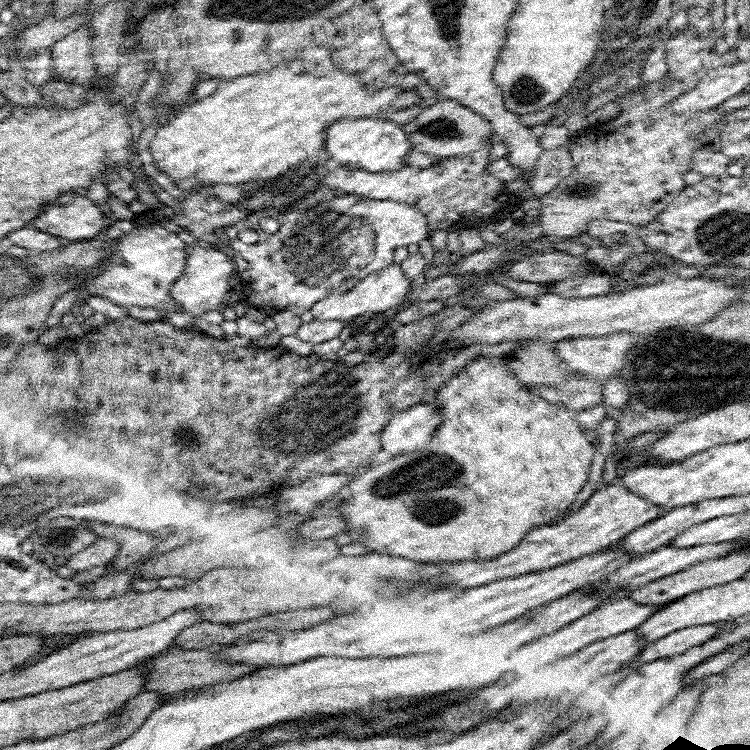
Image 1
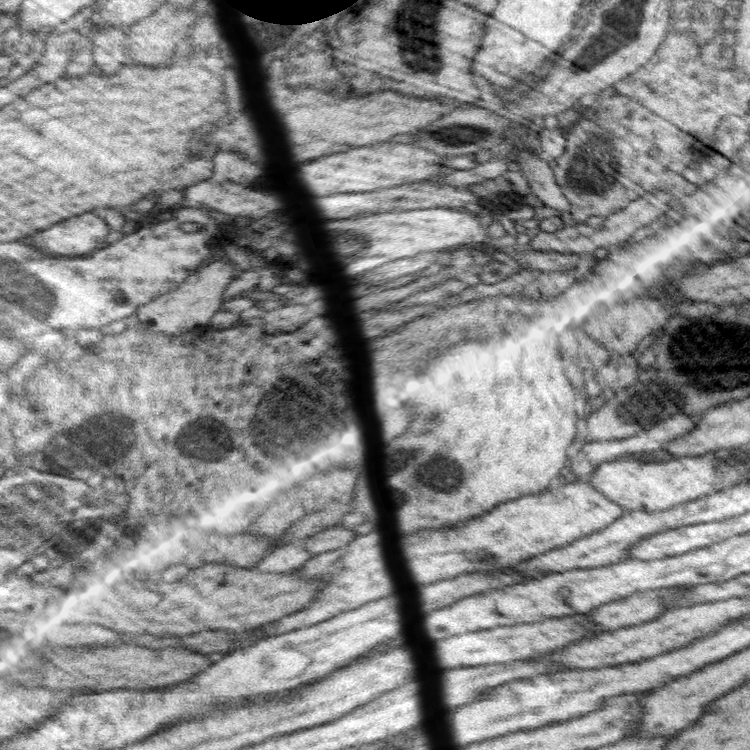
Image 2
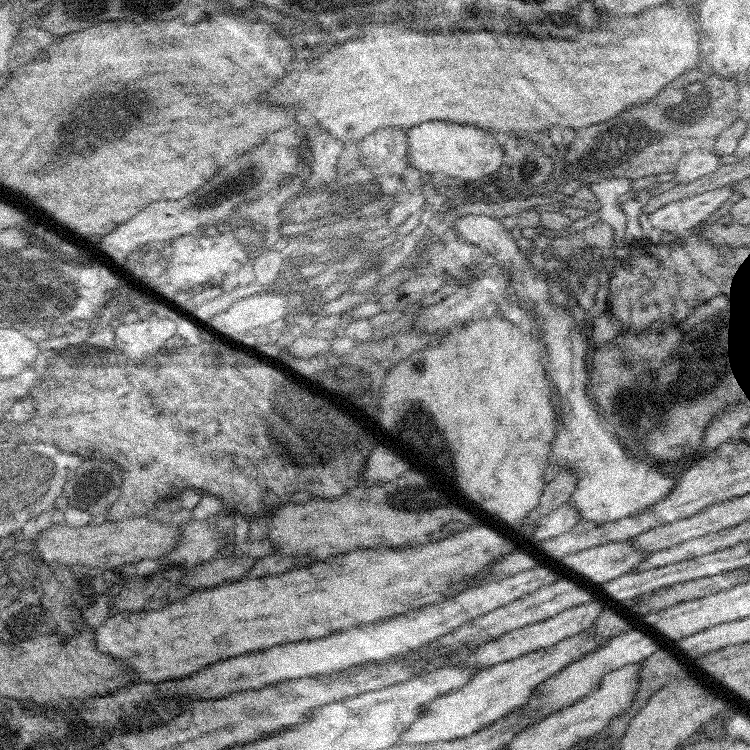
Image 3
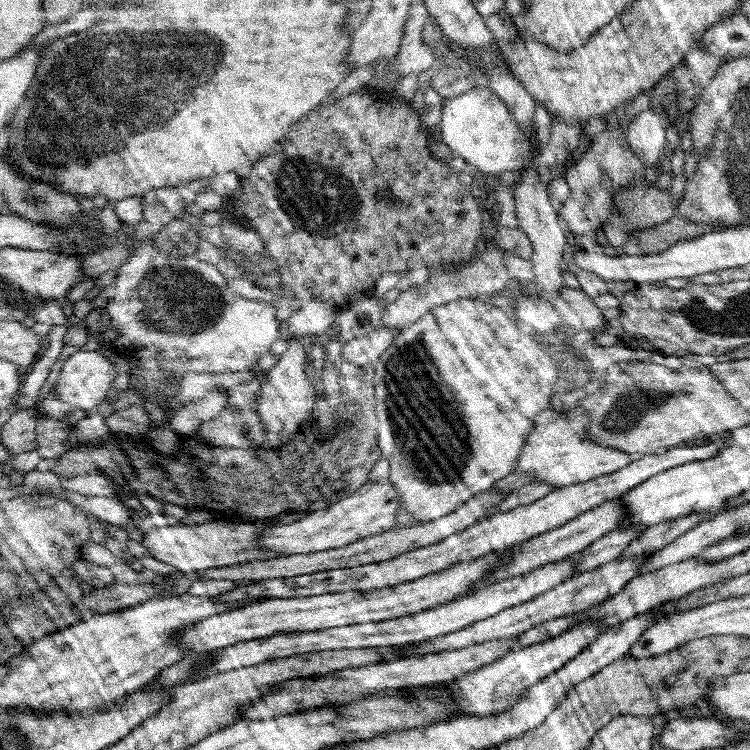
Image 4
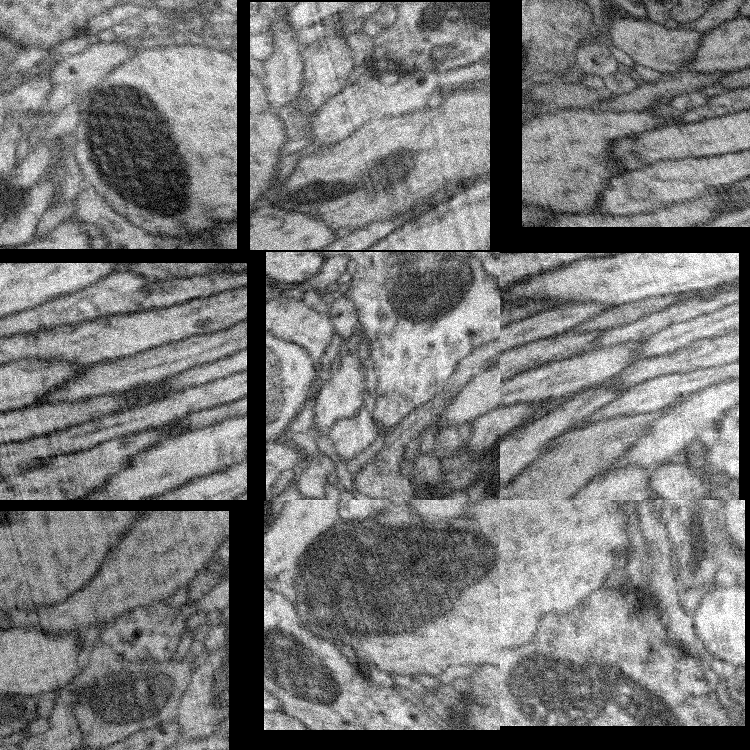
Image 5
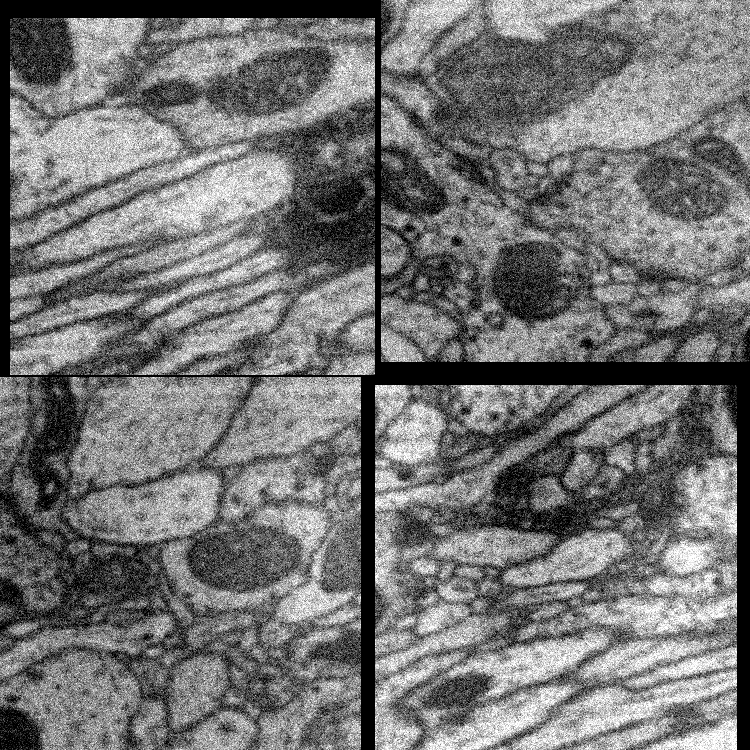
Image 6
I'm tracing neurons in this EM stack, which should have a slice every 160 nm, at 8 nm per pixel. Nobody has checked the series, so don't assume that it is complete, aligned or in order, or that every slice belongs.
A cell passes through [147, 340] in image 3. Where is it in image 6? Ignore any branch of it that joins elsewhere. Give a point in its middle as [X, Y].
[414, 438]

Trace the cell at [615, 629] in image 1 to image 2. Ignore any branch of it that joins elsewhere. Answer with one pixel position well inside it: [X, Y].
[512, 643]

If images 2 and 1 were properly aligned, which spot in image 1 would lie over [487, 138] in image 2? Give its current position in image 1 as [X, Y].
[488, 140]

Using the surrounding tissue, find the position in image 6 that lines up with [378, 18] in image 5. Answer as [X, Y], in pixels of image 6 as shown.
[249, 650]

